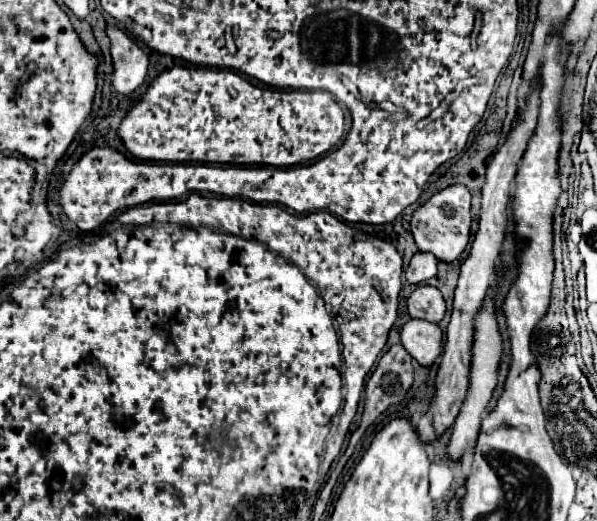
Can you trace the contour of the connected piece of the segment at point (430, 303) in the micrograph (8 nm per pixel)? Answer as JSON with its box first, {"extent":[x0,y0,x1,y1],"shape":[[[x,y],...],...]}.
{"extent":[408,286,446,322],"shape":[[[418,286],[408,298],[408,314],[428,322],[440,322],[446,312],[444,298],[434,286]]]}

